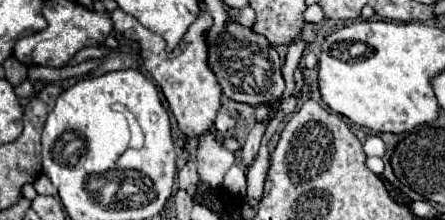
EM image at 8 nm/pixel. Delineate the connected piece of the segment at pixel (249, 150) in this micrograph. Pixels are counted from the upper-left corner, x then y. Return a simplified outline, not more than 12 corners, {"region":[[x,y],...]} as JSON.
{"region":[[257,123],[249,131],[243,149],[241,165],[253,165],[261,135],[267,123]]}

